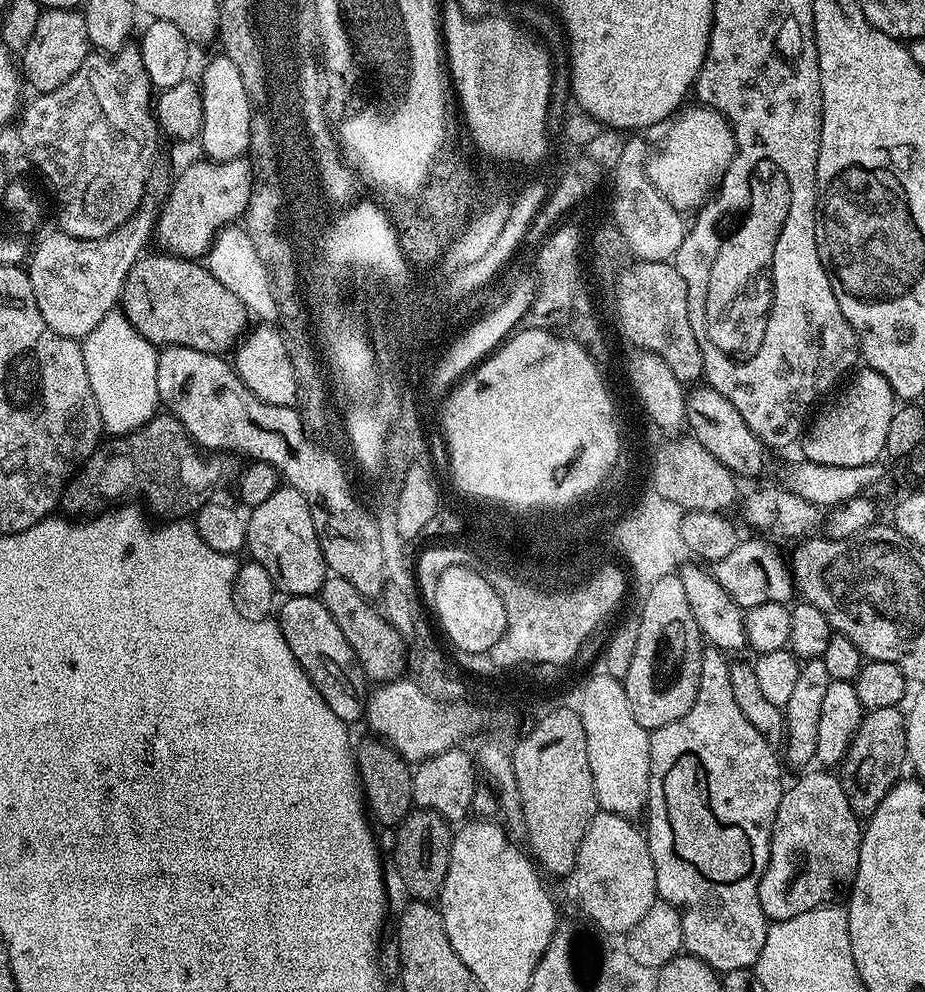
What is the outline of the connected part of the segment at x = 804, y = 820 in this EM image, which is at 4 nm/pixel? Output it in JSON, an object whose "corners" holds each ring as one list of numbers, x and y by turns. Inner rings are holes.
{"corners":[[820,770,824,772,808,772,796,785,789,787,785,791,782,802,776,811,776,820,772,823,772,841,770,842,770,858,766,870,760,879,758,886,758,902,762,906,762,910,768,915,769,921,775,922,785,920,786,918,798,918,798,914,806,914,806,910,814,910,815,908,823,908,831,905,832,900,836,896,836,891,840,887,851,885,852,879,856,877,856,867,858,866,858,854,860,853,860,837,862,835,862,820,854,814,854,810,850,810,850,802,846,802,846,790,842,790,839,775,830,773,828,770]]}

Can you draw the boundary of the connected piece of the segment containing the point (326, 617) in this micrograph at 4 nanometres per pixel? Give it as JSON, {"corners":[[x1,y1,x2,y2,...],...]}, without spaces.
{"corners":[[289,596,280,608,278,623,282,630,282,638,286,638,286,646,294,653,294,658,302,670,314,682,318,694,326,698,326,706,338,714,344,723,352,726,355,720,364,720,366,703,366,677,354,650,350,650,350,642,338,630,338,622,326,610,326,606,316,596]]}

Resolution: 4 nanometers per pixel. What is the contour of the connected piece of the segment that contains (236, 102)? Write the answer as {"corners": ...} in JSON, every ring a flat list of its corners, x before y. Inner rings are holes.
{"corners":[[219,54,204,68,204,73,198,76,202,98,202,126,198,144,204,147,203,155,213,162,238,160,247,153,247,143,250,141,250,102,246,98,246,86,242,86,242,74,238,74,238,66,230,62,227,54]]}

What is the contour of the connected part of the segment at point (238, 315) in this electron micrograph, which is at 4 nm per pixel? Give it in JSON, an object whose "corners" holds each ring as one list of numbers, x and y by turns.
{"corners":[[144,254,134,262,120,290,118,308,130,326,157,346,181,344,199,352,217,354,224,354,229,347,229,351,250,321,244,304,203,263,187,256,150,255]]}

